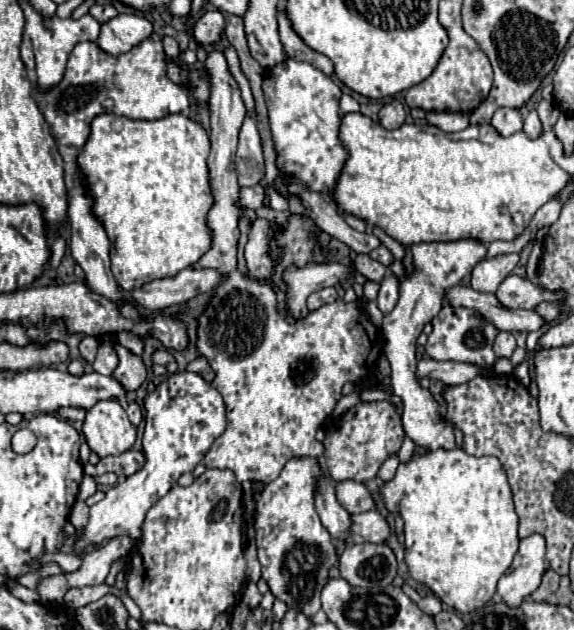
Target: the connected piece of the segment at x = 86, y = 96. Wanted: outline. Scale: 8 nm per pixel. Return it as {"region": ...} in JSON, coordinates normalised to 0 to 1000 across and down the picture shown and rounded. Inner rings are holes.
{"region":[[[263,52],[225,84],[204,90],[179,84],[166,68],[138,68],[120,87],[106,138],[92,138],[85,151],[71,151],[71,144],[64,144],[61,154],[75,173],[78,189],[92,198],[99,224],[134,237],[152,227],[159,192],[176,179],[193,176],[225,189],[280,189],[298,179],[326,179],[333,170],[329,141],[315,132],[301,132],[291,122],[291,94],[280,59],[274,52]],[[186,157],[197,160],[193,173],[179,170],[179,160]]]}

